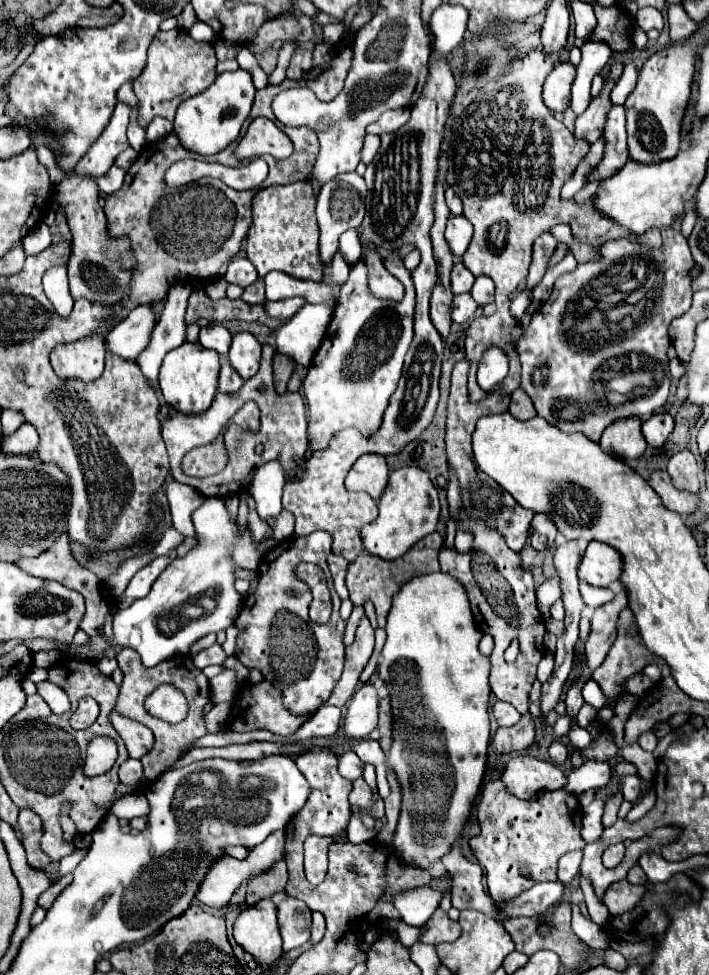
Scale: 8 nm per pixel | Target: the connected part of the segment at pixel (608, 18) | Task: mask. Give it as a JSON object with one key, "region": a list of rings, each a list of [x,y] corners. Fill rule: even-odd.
{"region":[[[596,5],[596,19],[598,25],[592,33],[592,41],[604,41],[614,51],[628,51],[630,45],[626,41],[628,29],[632,27],[632,17],[626,11],[620,11],[620,7],[600,7]]]}

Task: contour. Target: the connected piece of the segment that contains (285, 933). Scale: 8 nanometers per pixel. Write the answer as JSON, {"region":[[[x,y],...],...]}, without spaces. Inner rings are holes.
{"region":[[[286,897],[278,903],[278,925],[284,939],[284,953],[304,945],[310,939],[310,915],[312,911],[300,899]]]}

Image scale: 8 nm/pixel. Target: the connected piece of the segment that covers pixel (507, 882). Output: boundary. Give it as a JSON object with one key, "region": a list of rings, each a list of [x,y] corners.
{"region":[[[496,779],[484,785],[476,809],[482,833],[470,839],[470,847],[486,873],[488,891],[494,901],[516,899],[516,895],[540,881],[556,881],[558,859],[564,853],[584,849],[586,845],[580,837],[582,807],[566,789],[548,791],[538,799],[520,801],[506,793],[502,781]]]}

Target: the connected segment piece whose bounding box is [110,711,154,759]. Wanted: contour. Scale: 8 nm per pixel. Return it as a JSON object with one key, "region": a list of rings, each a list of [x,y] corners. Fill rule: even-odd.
{"region":[[[116,711],[110,713],[110,721],[112,721],[114,729],[120,733],[120,737],[124,739],[126,749],[132,759],[140,759],[142,755],[146,755],[152,749],[154,737],[148,727],[144,727],[142,723],[136,723],[128,717],[120,717]]]}

